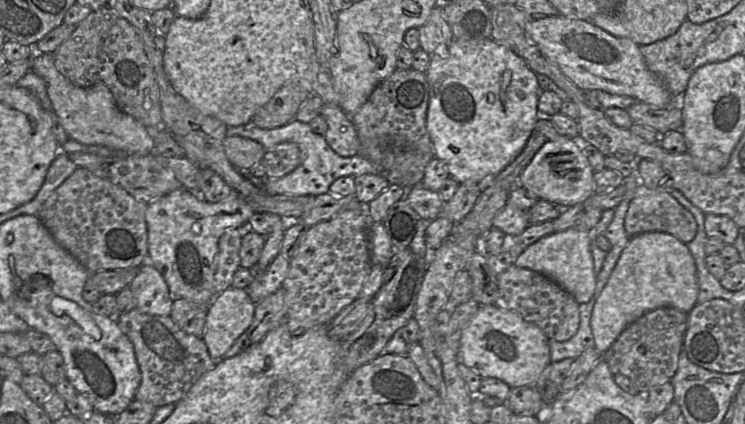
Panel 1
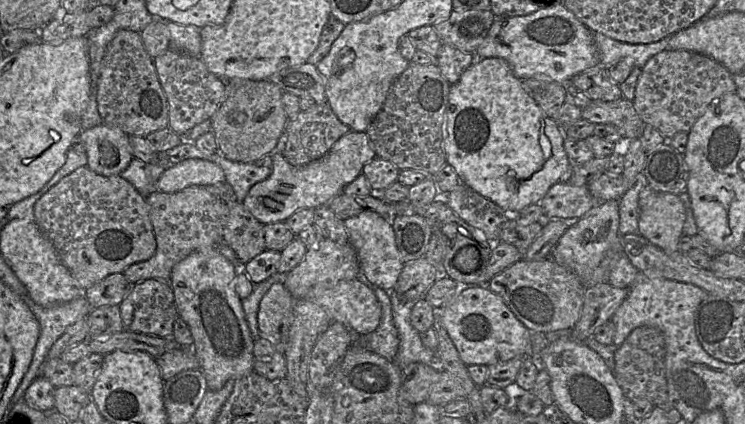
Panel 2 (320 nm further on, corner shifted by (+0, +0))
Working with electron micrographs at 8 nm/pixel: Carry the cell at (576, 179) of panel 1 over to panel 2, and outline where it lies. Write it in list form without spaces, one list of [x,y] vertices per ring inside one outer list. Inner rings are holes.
[[[502,58],[476,59],[458,82],[450,86],[448,106],[443,121],[443,147],[446,163],[458,174],[462,184],[489,199],[509,214],[532,204],[539,204],[548,190],[566,179],[571,171],[564,149],[562,127],[549,118],[523,89],[521,80]],[[508,176],[519,184],[515,191],[507,187]]]

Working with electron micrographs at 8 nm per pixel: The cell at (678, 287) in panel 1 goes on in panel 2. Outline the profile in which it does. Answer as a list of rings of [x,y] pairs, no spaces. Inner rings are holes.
[[[656,193],[639,212],[639,234],[666,252],[678,251],[686,209],[679,195]]]

